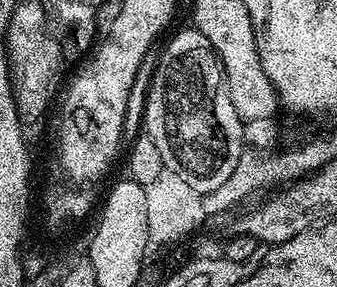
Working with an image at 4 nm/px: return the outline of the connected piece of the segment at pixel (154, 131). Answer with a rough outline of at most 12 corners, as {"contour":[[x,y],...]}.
{"contour":[[210,39],[163,46],[143,132],[200,194],[243,155]]}

